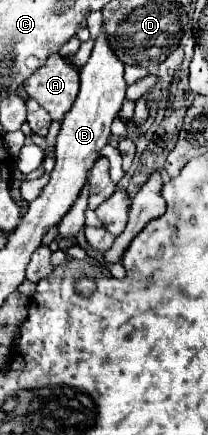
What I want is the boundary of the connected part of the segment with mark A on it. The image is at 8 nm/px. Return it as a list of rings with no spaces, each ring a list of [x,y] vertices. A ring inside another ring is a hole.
[[[52,54],[26,82],[24,90],[34,98],[52,120],[62,120],[78,96],[78,68],[60,54]]]

